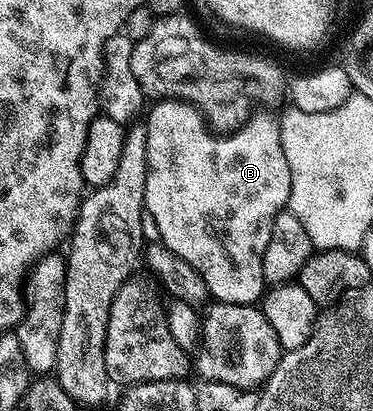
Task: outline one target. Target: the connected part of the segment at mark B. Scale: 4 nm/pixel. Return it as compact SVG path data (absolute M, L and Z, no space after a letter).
M157 100L154 108L148 109L149 120L144 121L147 130L147 186L145 187L145 211L155 218L155 226L159 226L160 243L166 244L183 262L191 262L195 270L207 282L207 290L214 301L223 304L256 305L266 291L265 275L263 274L263 254L267 250L267 242L271 242L271 226L275 226L275 218L280 212L286 211L291 194L291 170L287 166L287 158L283 158L283 142L281 141L281 125L269 114L255 114L236 132L214 134L205 117L191 104L182 100Z

